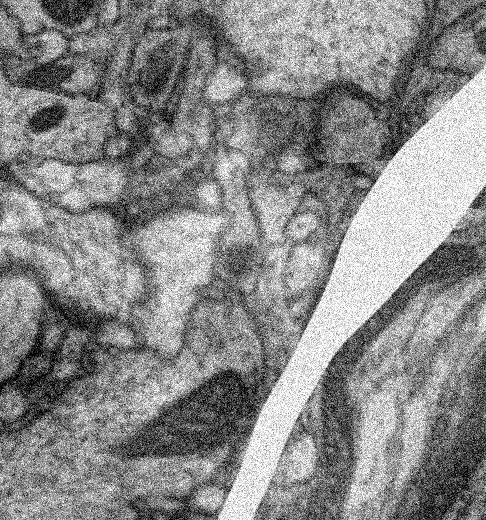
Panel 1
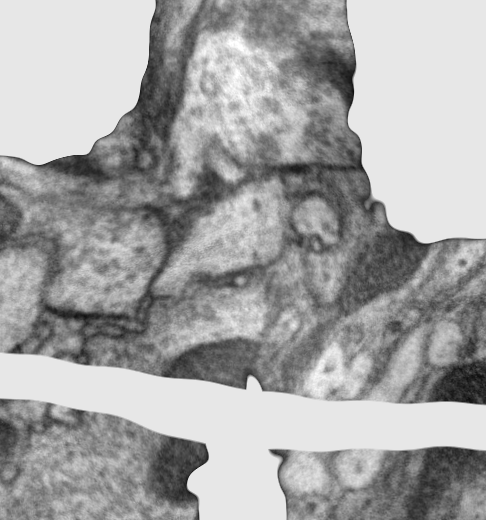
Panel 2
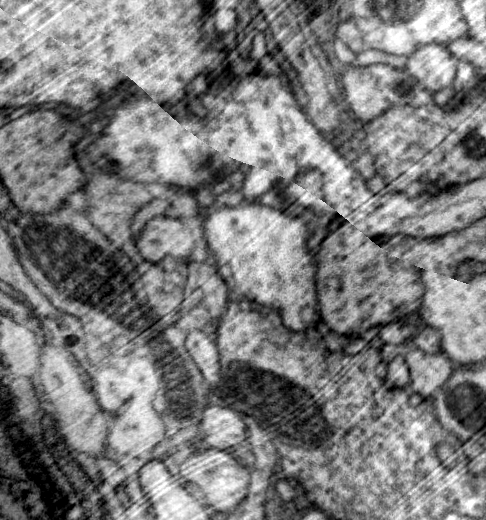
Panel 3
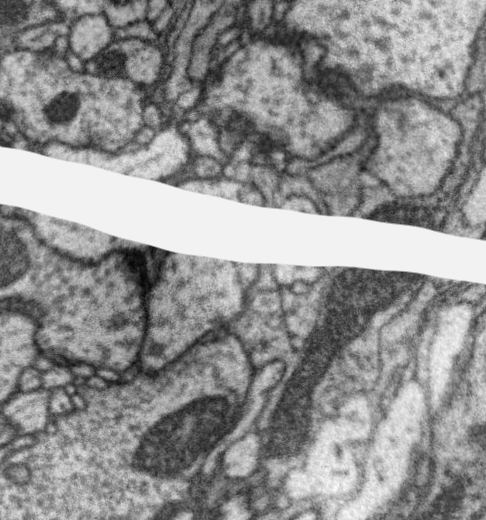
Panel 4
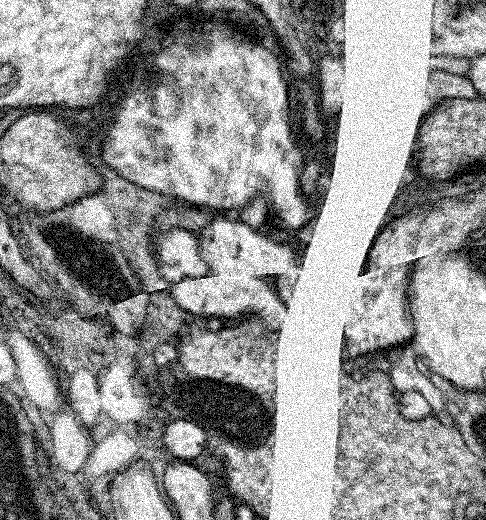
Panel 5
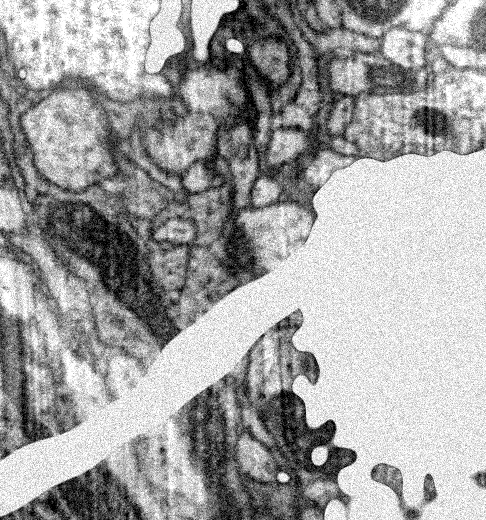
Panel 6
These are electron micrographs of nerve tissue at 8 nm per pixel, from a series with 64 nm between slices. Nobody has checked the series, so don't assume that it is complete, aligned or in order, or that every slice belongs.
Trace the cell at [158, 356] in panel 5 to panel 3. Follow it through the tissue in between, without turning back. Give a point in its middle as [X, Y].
[199, 345]

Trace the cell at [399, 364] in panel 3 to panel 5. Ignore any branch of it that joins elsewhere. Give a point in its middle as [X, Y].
[412, 407]

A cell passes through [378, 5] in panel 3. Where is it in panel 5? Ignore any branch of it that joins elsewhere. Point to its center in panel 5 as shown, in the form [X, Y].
[462, 25]

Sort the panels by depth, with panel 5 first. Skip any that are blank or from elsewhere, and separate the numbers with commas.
5, 2, 3, 4, 6, 1

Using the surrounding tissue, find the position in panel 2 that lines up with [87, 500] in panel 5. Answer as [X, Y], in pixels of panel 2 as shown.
[338, 519]

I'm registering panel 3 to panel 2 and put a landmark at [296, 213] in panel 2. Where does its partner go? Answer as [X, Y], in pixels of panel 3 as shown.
[187, 236]

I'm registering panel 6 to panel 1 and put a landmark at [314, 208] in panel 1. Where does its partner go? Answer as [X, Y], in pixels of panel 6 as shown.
[173, 217]

